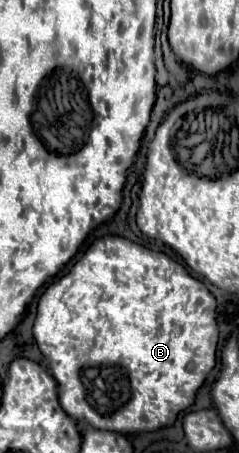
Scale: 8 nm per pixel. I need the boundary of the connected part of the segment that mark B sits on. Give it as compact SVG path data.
M103 236L103 238L95 240L89 246L89 250L73 264L73 268L65 276L61 276L57 282L47 286L45 292L41 294L41 300L37 306L37 318L35 318L35 326L33 326L33 338L39 346L39 350L43 352L43 356L47 356L53 378L59 382L57 384L59 386L59 402L61 402L63 410L69 416L73 416L75 420L89 422L93 428L121 432L121 434L151 432L151 430L157 430L159 426L169 426L181 410L185 410L187 406L193 404L195 392L199 390L199 386L205 382L207 374L215 366L217 334L219 332L217 332L217 322L215 322L215 298L207 290L207 286L201 284L199 280L195 280L183 264L179 264L165 252L149 250L149 248L145 248L137 242L131 242L123 236Z

